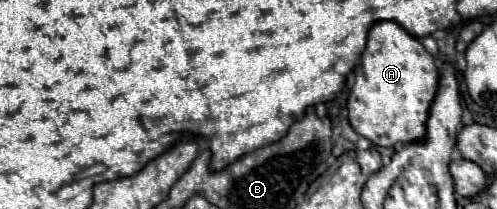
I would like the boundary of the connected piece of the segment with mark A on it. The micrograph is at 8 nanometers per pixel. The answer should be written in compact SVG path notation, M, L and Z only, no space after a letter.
M378 21L368 31L368 43L362 53L360 65L354 69L356 79L350 89L348 97L348 119L354 131L366 139L370 139L374 145L380 147L392 147L396 143L410 143L416 139L422 139L424 135L424 123L428 119L428 107L434 99L434 93L438 89L438 67L434 57L424 49L418 37L410 35L404 27L400 27L396 21Z

